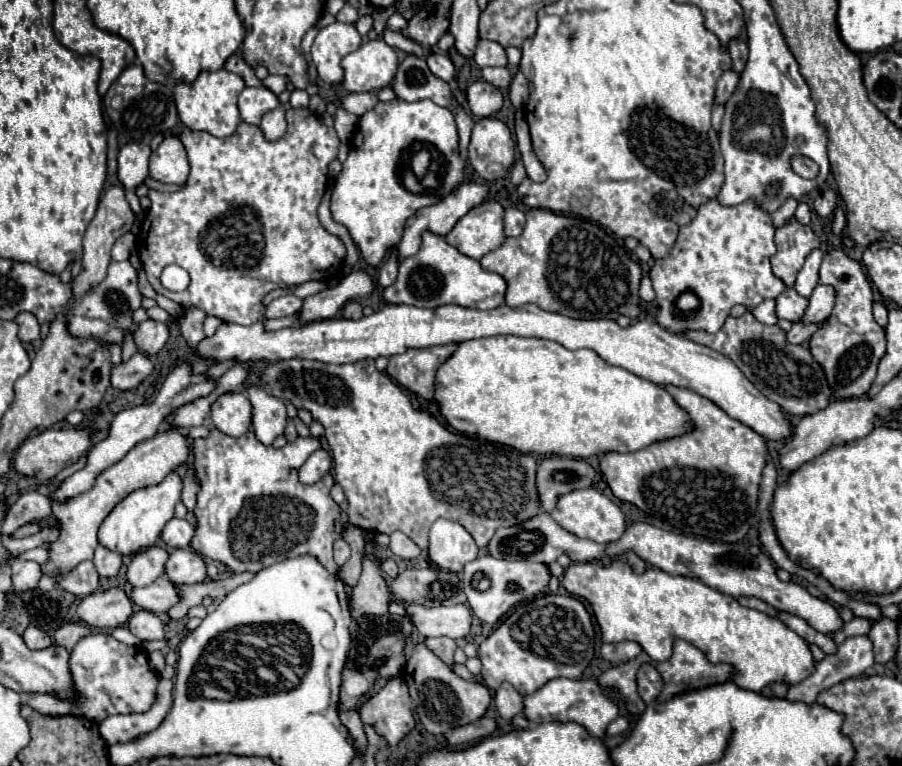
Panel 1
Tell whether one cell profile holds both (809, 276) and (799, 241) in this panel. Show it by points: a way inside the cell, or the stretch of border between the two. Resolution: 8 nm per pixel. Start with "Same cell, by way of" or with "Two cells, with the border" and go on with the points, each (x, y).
Two cells, with the border (793, 288), (797, 275), (803, 268), (809, 253), (813, 249), (820, 248)

